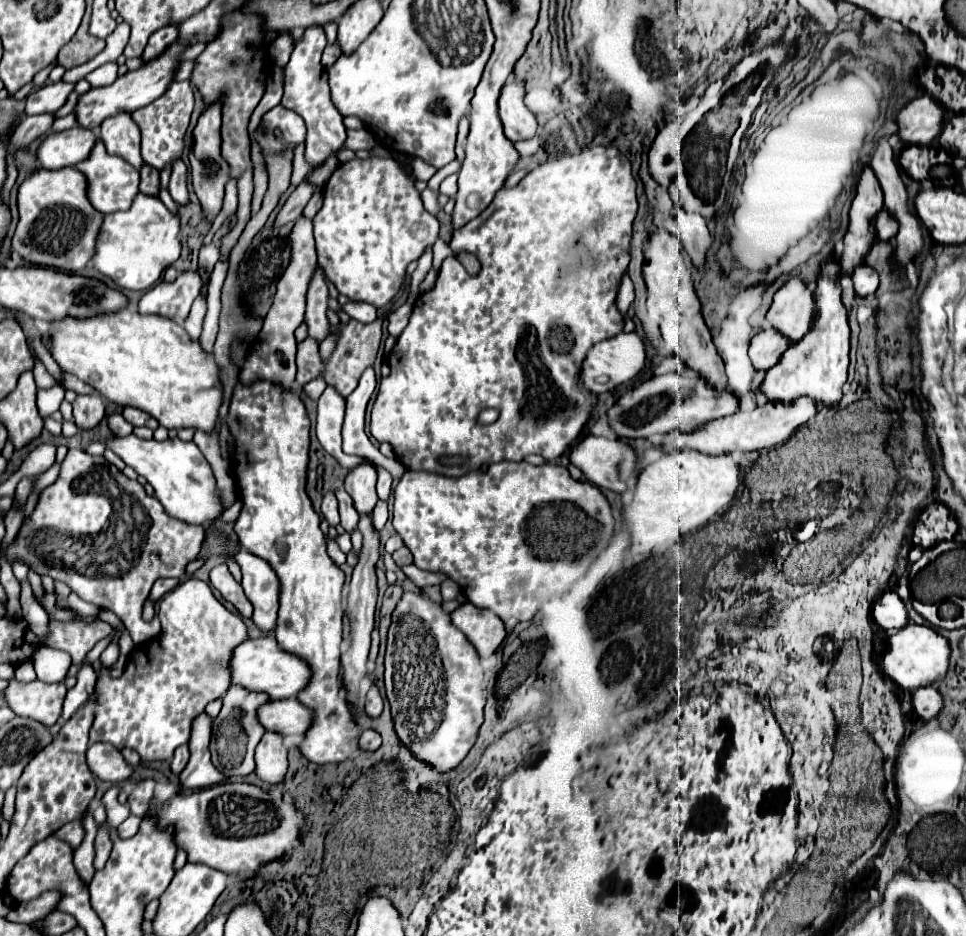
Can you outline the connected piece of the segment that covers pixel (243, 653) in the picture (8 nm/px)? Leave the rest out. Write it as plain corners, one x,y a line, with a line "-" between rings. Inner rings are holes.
260,637
260,639
246,639
234,649
232,655
232,683
238,683
250,691
264,691
272,699
290,699
298,697
298,691
306,689
306,683
312,679
310,665
288,651
282,651
274,637

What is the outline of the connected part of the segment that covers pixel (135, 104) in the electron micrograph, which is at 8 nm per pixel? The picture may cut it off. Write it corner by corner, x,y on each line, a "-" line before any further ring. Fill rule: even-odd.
174,41
172,47
168,47
162,55
158,55
158,59
152,59
150,63
144,63
140,69
128,71
124,77
118,77
112,85
106,87
96,87
90,89
86,95
80,97
78,107
76,107
76,115
78,115
78,123
80,127
98,131
100,123
108,117
112,117
118,111
136,111
138,107
144,107
148,103
152,103
154,99
158,99
158,95
166,93
166,87
170,87
170,83
174,81
176,69
182,63
182,53
186,49
190,49
190,41

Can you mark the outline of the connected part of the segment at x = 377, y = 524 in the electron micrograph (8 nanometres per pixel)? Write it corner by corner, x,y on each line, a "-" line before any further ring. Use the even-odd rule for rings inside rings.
378,501
378,505
376,505
374,511
372,511
372,523
374,523
374,529
376,529
376,531
382,531
386,519
388,519
386,503
384,503
384,501

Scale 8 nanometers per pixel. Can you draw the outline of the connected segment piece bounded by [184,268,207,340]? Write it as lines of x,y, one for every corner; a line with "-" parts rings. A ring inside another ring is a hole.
199,268
198,271
203,281
202,288
200,294
192,304
190,313
184,322
184,328
187,333
192,339
196,340
198,340
201,335
204,317
207,311
206,298
203,296
203,287
206,282
207,274
202,268

